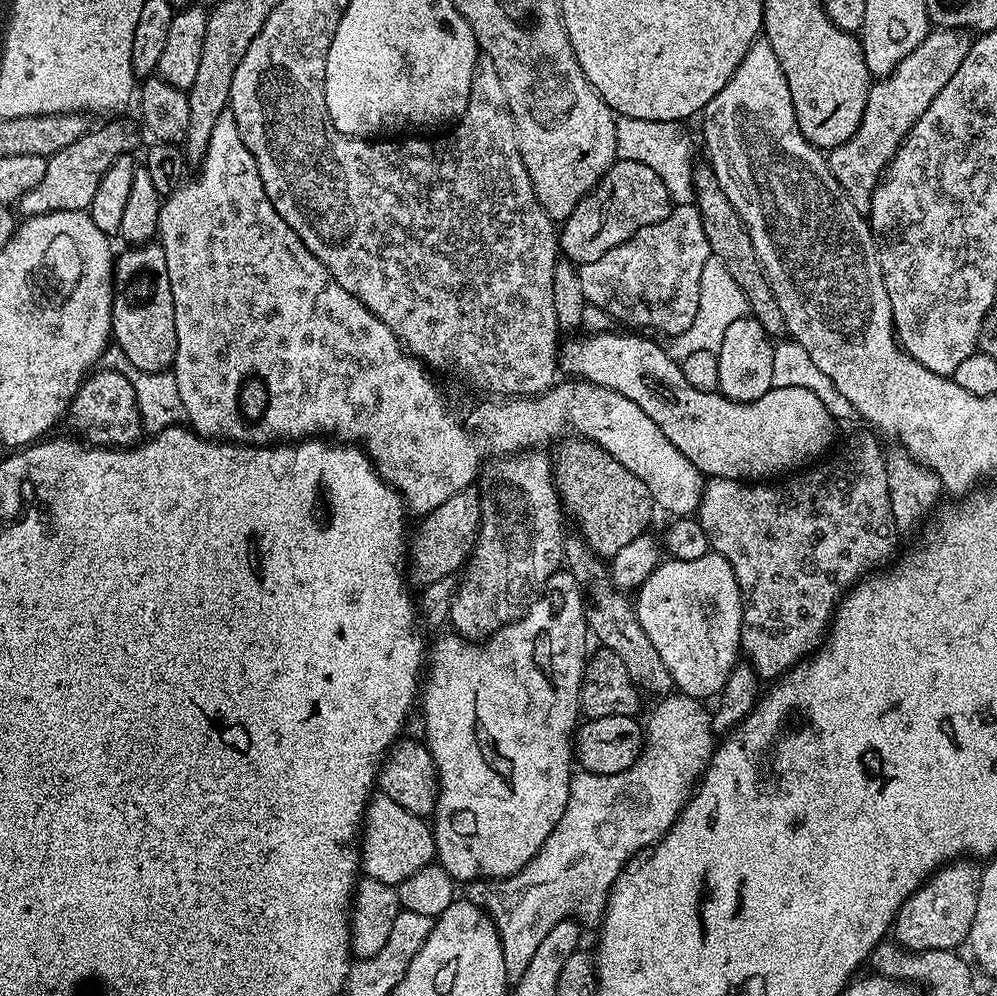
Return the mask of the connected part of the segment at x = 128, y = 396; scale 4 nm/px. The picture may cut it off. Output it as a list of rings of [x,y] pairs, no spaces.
[[[115,370],[100,371],[93,371],[76,391],[72,405],[66,413],[66,424],[68,422],[69,426],[81,436],[77,437],[89,445],[107,446],[112,450],[133,447],[144,432],[134,386],[128,381],[125,373]]]

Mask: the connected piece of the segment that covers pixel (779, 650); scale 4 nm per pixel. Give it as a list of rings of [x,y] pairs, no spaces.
[[[864,431],[868,432],[854,433],[840,449],[837,447],[824,458],[829,460],[821,459],[817,468],[809,467],[804,470],[809,472],[801,471],[796,474],[801,476],[793,475],[788,478],[793,480],[785,484],[712,478],[705,485],[698,519],[708,536],[711,551],[726,558],[734,570],[740,598],[744,601],[740,651],[743,659],[756,669],[761,681],[775,681],[813,655],[821,647],[845,591],[873,570],[883,569],[893,559],[897,537],[894,535],[888,471],[884,465],[886,452],[880,449],[881,441],[875,431]]]

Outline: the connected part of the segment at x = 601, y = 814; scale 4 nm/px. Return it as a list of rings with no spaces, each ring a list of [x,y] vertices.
[[[669,694],[658,704],[648,724],[646,720],[646,747],[634,766],[605,776],[577,771],[570,782],[566,810],[558,826],[554,826],[550,838],[546,838],[542,850],[530,858],[528,865],[503,880],[473,880],[467,885],[467,899],[479,904],[498,930],[502,959],[506,962],[509,977],[518,978],[523,974],[526,966],[530,966],[530,958],[534,958],[534,950],[538,950],[539,944],[546,939],[546,934],[550,934],[558,922],[576,914],[572,912],[580,908],[584,916],[603,917],[608,895],[621,872],[629,867],[628,859],[636,855],[639,857],[645,850],[651,849],[672,829],[692,795],[694,785],[708,767],[714,751],[712,712],[704,709],[697,697],[683,694]]]

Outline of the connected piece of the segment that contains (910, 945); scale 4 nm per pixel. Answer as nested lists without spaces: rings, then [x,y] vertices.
[[[957,858],[937,868],[920,889],[910,894],[894,921],[894,940],[909,953],[956,950],[965,943],[978,903],[980,868],[971,859]]]

